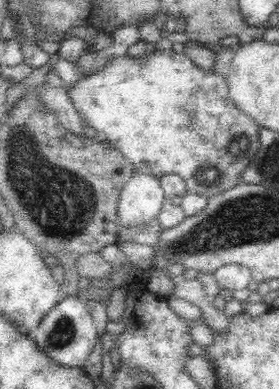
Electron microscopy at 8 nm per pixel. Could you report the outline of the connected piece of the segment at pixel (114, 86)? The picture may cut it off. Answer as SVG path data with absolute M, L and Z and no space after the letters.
M156 50L136 57L118 57L67 90L82 121L118 148L132 162L134 171L159 176L178 174L190 192L210 198L231 190L242 183L244 171L259 153L261 126L235 107L226 75L201 68L183 52Z

